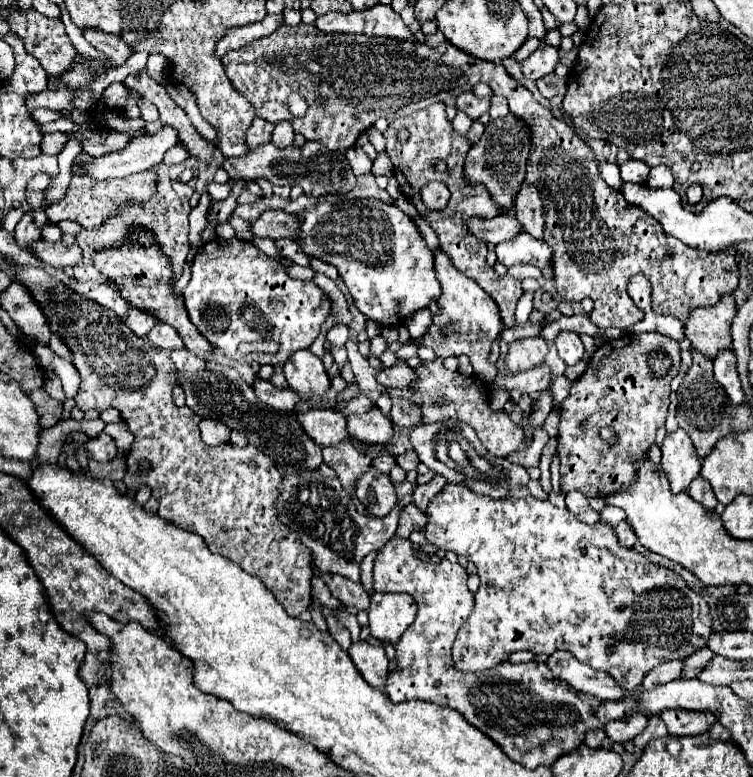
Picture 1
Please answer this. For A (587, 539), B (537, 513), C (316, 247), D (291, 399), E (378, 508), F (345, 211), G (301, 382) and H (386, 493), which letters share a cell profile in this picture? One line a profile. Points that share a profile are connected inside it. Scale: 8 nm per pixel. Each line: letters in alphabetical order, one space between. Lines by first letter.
A B
C F
D
E H
G

